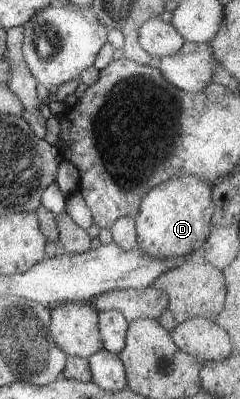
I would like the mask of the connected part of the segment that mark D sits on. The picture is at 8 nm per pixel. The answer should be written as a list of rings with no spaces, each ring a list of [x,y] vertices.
[[[192,175],[168,179],[152,187],[140,203],[134,217],[138,245],[150,257],[184,257],[204,246],[212,232],[212,215],[214,215],[212,185]]]

